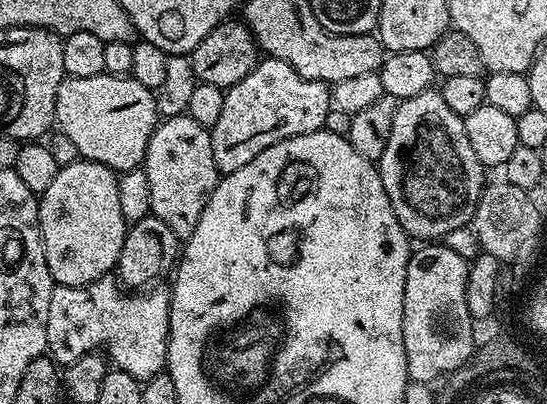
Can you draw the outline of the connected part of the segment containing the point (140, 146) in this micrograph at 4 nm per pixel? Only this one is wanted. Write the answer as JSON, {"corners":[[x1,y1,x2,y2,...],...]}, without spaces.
{"corners":[[106,72,89,76,88,79,64,77,63,83,57,88,57,104,55,120,58,133,69,136,77,148,80,159,88,162,100,162,116,172,133,170,143,165,143,157,149,148,149,140,159,125,156,95,145,84,141,84,130,76,108,74]]}

